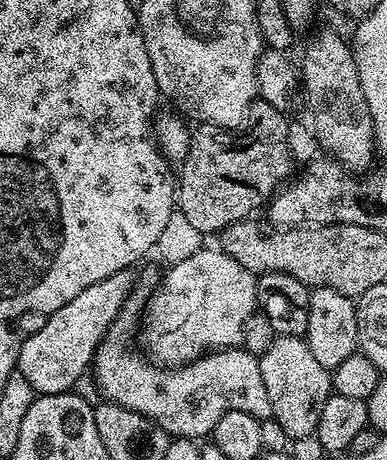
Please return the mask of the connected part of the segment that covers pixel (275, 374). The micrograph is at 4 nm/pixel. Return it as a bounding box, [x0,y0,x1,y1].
[259,337,331,439]

